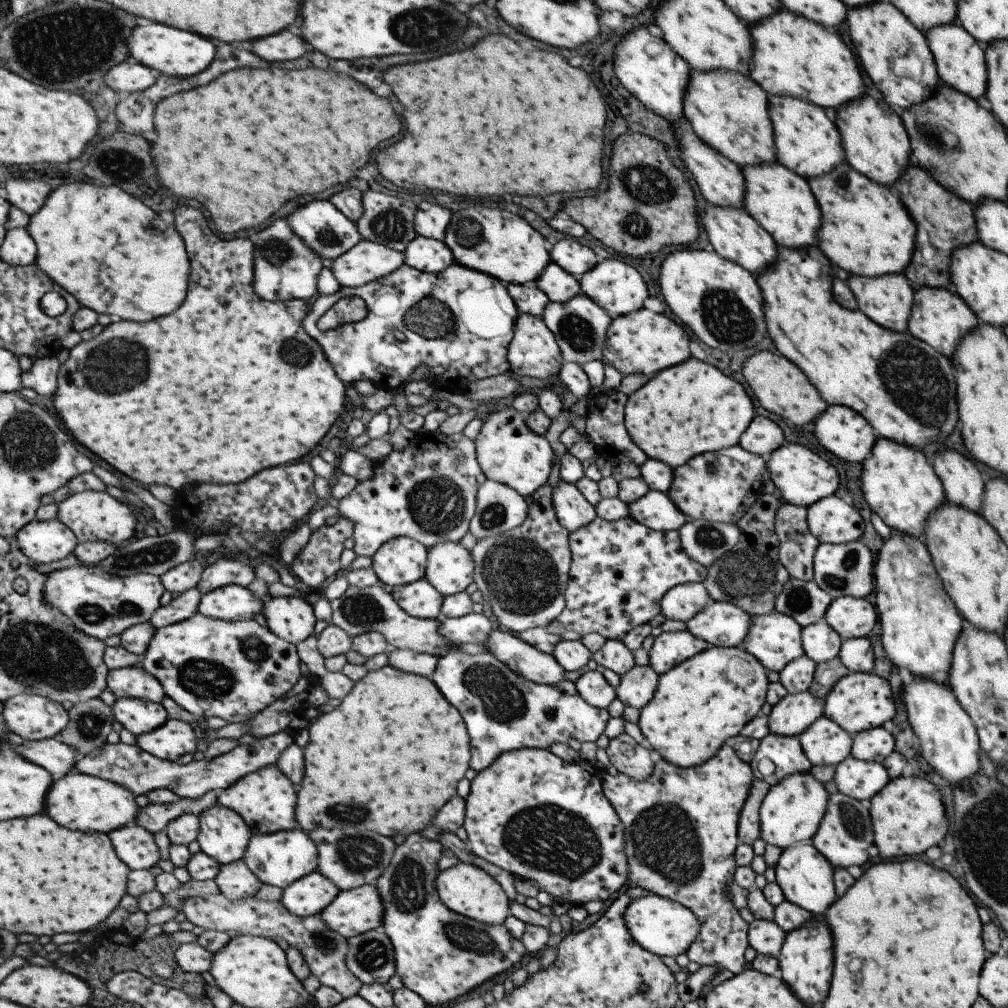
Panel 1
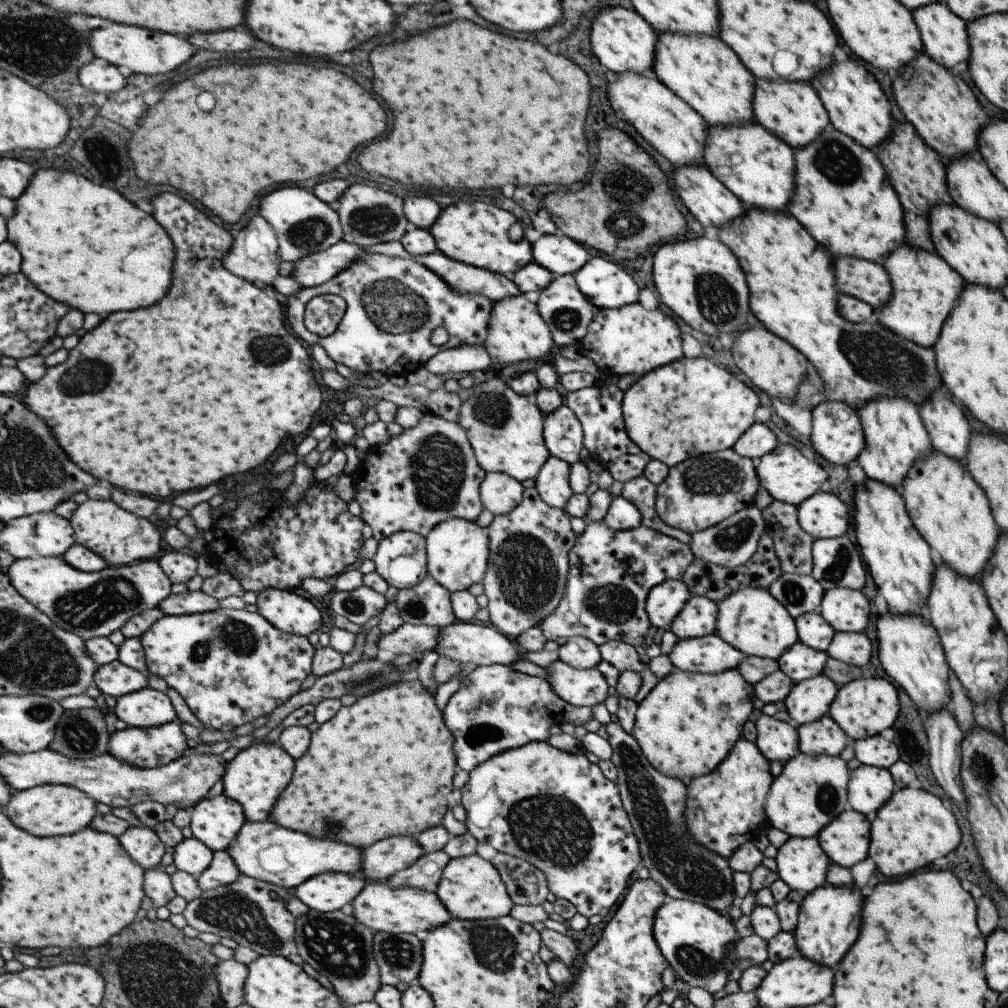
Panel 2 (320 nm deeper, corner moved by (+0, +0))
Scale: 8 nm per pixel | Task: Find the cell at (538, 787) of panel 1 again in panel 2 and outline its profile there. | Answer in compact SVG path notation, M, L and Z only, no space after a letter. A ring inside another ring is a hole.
M531 741L523 746L494 754L478 764L473 770L470 770L469 780L460 788L460 792L461 806L466 812L464 825L476 842L488 843L497 852L526 860L533 867L538 868L545 875L548 891L552 892L555 897L565 898L571 902L576 912L585 918L589 918L593 914L605 916L615 906L619 894L625 890L625 884L627 884L627 878L631 876L631 872L637 870L637 864L640 861L638 842L629 824L627 813L623 810L618 788L615 782L611 782L606 776L603 776L597 763L591 763L587 760L585 752L568 753L551 746L547 741Z

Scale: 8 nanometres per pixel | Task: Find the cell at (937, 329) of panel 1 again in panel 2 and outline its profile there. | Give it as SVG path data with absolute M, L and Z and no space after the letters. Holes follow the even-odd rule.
M905 244L895 248L891 256L885 256L881 266L890 278L891 300L887 299L875 310L877 322L893 334L929 348L937 340L939 328L959 296L963 280L959 280L959 274L934 251L909 248Z

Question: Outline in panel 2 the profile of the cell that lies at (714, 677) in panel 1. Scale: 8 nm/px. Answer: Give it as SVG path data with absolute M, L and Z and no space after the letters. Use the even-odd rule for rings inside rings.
M737 669L717 674L672 670L637 703L630 735L654 769L685 782L710 773L727 756L741 737L754 697L753 685Z

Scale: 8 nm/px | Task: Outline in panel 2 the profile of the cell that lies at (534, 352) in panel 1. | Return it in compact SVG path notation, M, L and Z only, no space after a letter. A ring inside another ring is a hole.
M523 293L494 302L488 316L486 329L486 337L482 345L493 364L512 366L513 362L527 360L528 358L531 358L531 360L543 358L553 346L550 332L537 310L536 304L525 299Z

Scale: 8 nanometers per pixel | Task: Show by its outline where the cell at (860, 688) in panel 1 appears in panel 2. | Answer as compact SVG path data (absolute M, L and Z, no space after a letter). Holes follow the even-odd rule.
M883 678L855 679L838 687L835 698L829 705L828 715L833 722L854 741L879 735L881 730L891 727L897 716L897 692L895 687Z

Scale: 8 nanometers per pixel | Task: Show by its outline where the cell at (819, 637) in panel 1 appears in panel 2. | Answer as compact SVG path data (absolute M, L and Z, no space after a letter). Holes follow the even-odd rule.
M818 612L795 617L794 625L798 640L818 651L826 650L834 633Z

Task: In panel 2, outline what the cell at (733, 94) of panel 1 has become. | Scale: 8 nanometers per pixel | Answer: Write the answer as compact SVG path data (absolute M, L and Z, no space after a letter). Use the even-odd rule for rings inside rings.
M656 34L651 74L713 126L740 125L753 118L753 76L719 38L707 35Z

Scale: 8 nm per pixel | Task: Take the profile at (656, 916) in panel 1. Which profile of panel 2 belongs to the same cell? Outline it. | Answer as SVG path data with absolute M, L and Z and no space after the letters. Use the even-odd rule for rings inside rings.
M674 899L668 904L663 903L654 914L652 933L655 944L659 947L663 958L674 970L678 983L688 984L690 987L705 989L715 997L716 992L722 990L725 983L729 980L729 959L728 950L732 944L740 939L735 929L735 922L729 916L723 916L719 911L703 906L703 904Z

